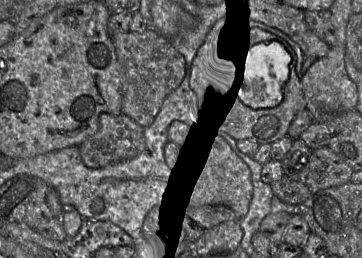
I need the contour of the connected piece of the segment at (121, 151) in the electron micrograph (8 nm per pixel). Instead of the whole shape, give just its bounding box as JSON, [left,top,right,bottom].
[78,114,146,169]

